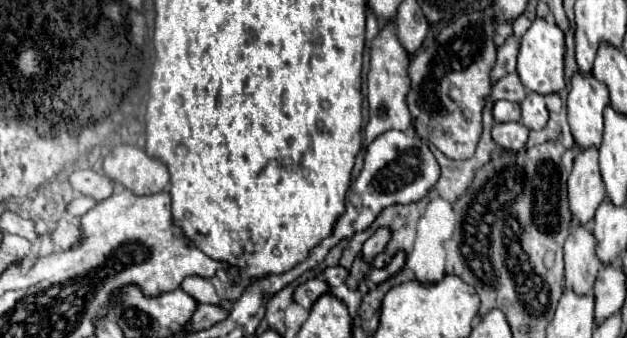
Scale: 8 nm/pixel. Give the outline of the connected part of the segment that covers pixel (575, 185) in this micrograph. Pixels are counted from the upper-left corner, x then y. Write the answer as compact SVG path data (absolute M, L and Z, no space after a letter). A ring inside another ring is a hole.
M597 147L581 149L575 157L573 171L569 175L569 207L579 223L589 225L601 199L605 199L605 185L599 173Z

